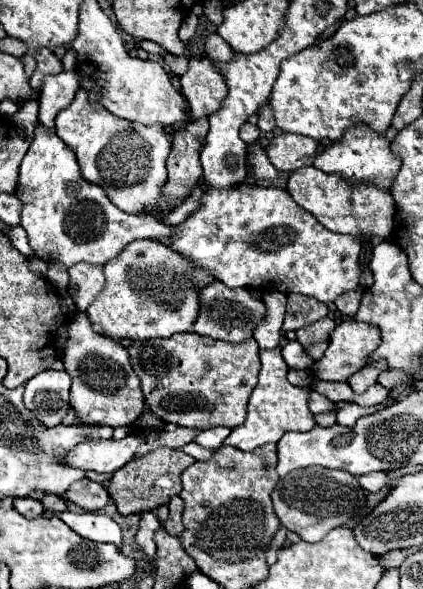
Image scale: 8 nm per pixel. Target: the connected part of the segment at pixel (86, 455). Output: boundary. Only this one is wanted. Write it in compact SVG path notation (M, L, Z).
M129 434L123 440L89 440L77 444L61 462L65 466L93 470L99 474L113 474L123 464L127 464L133 456L137 446L141 444L139 434Z

